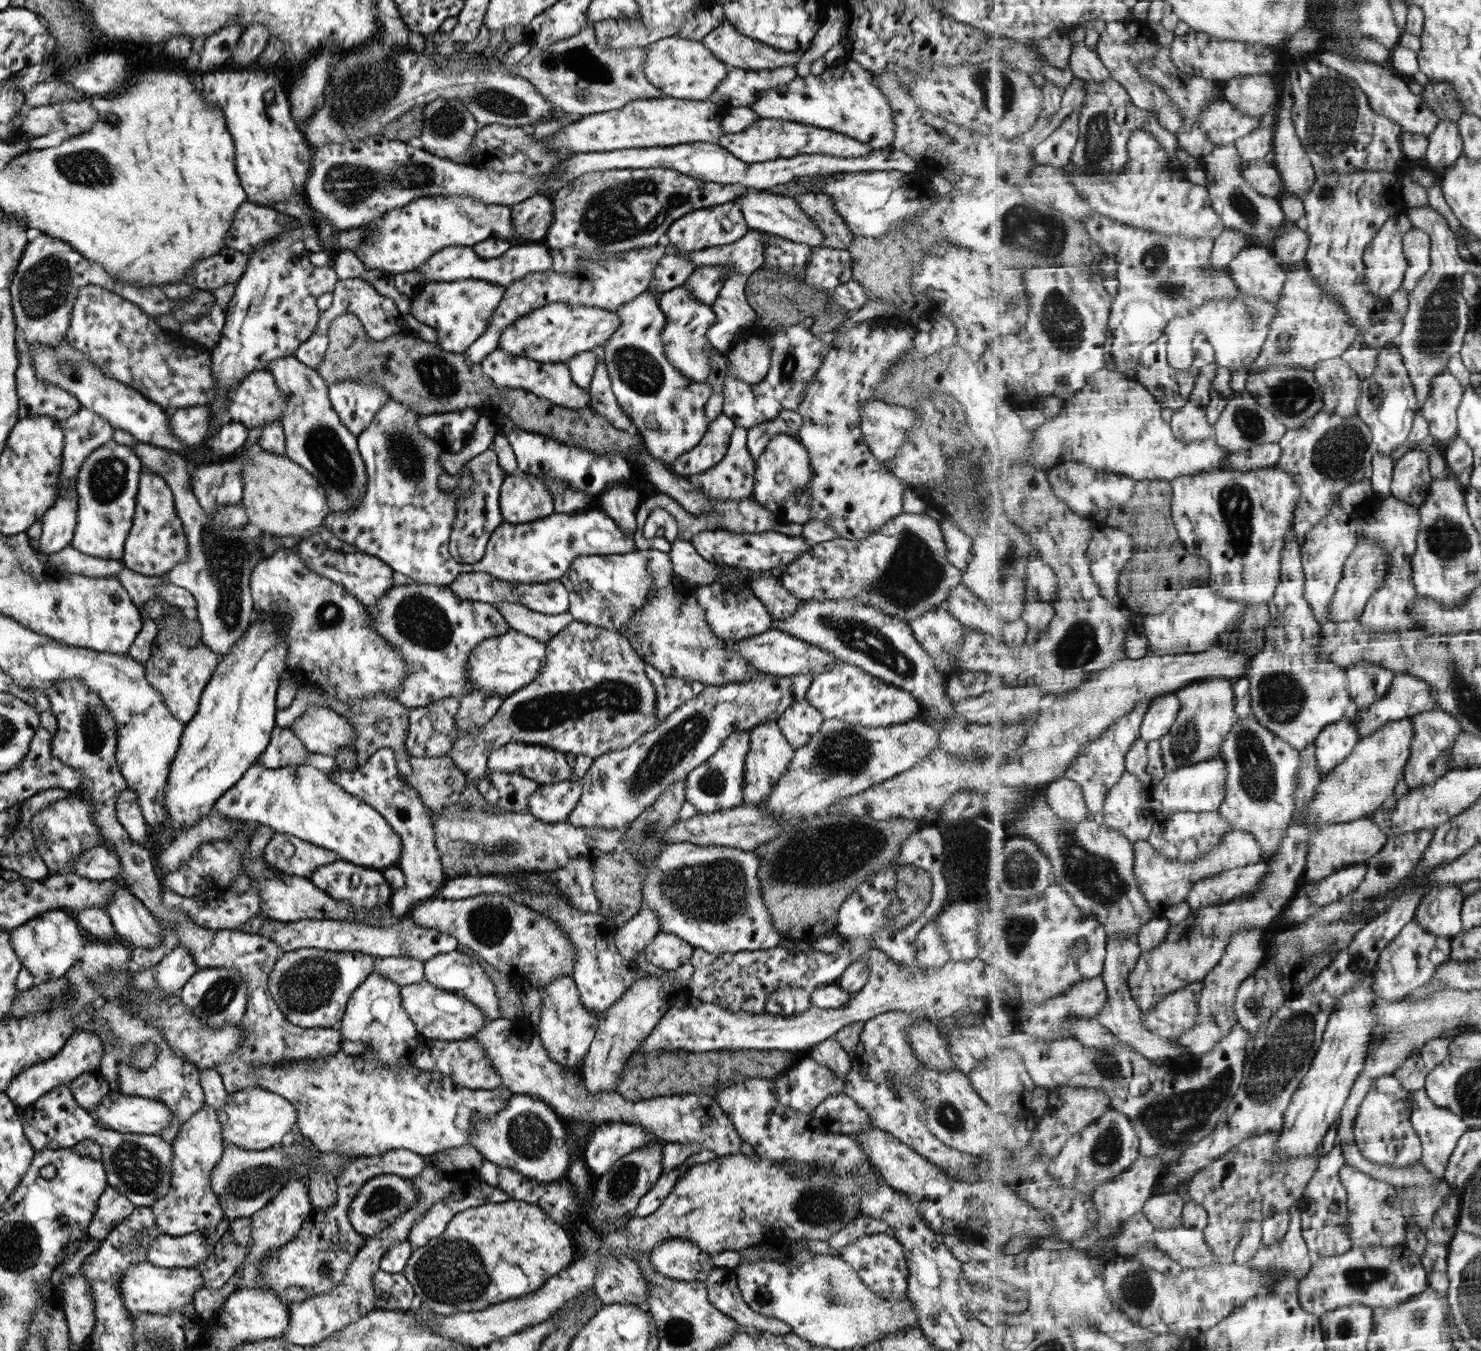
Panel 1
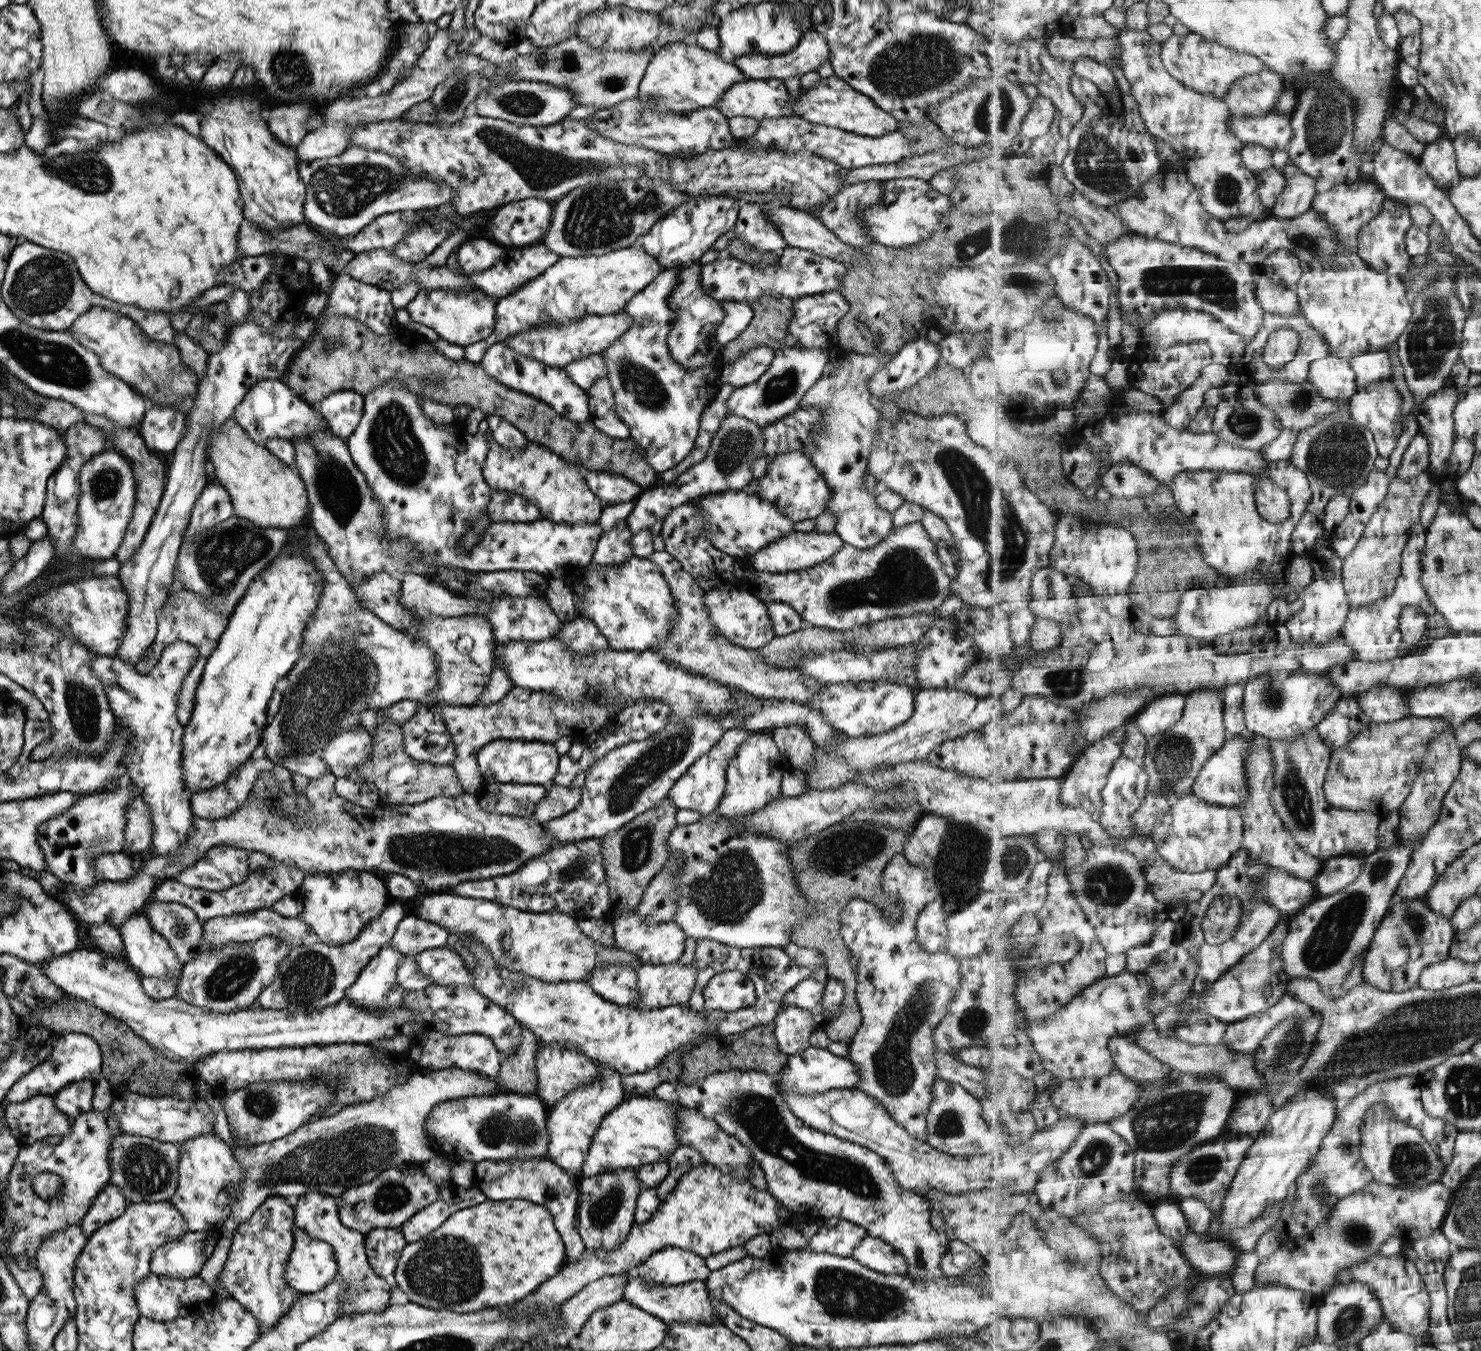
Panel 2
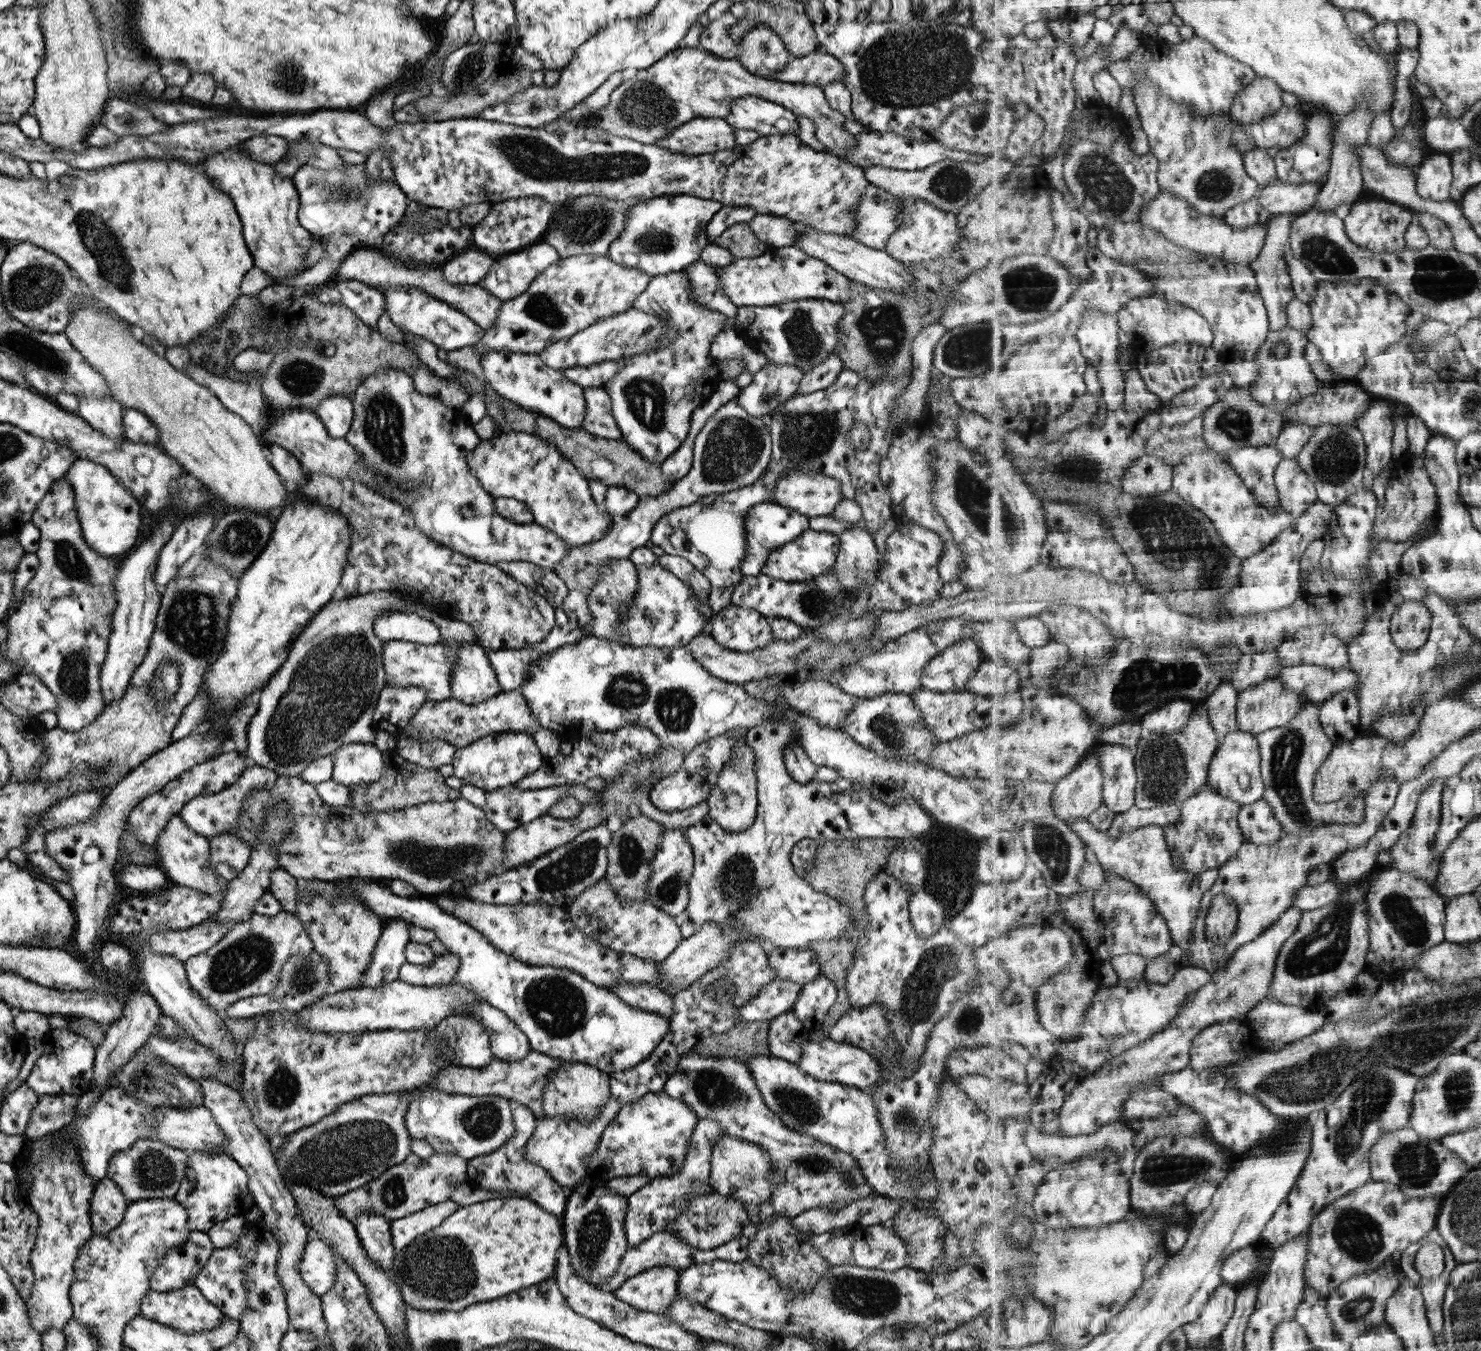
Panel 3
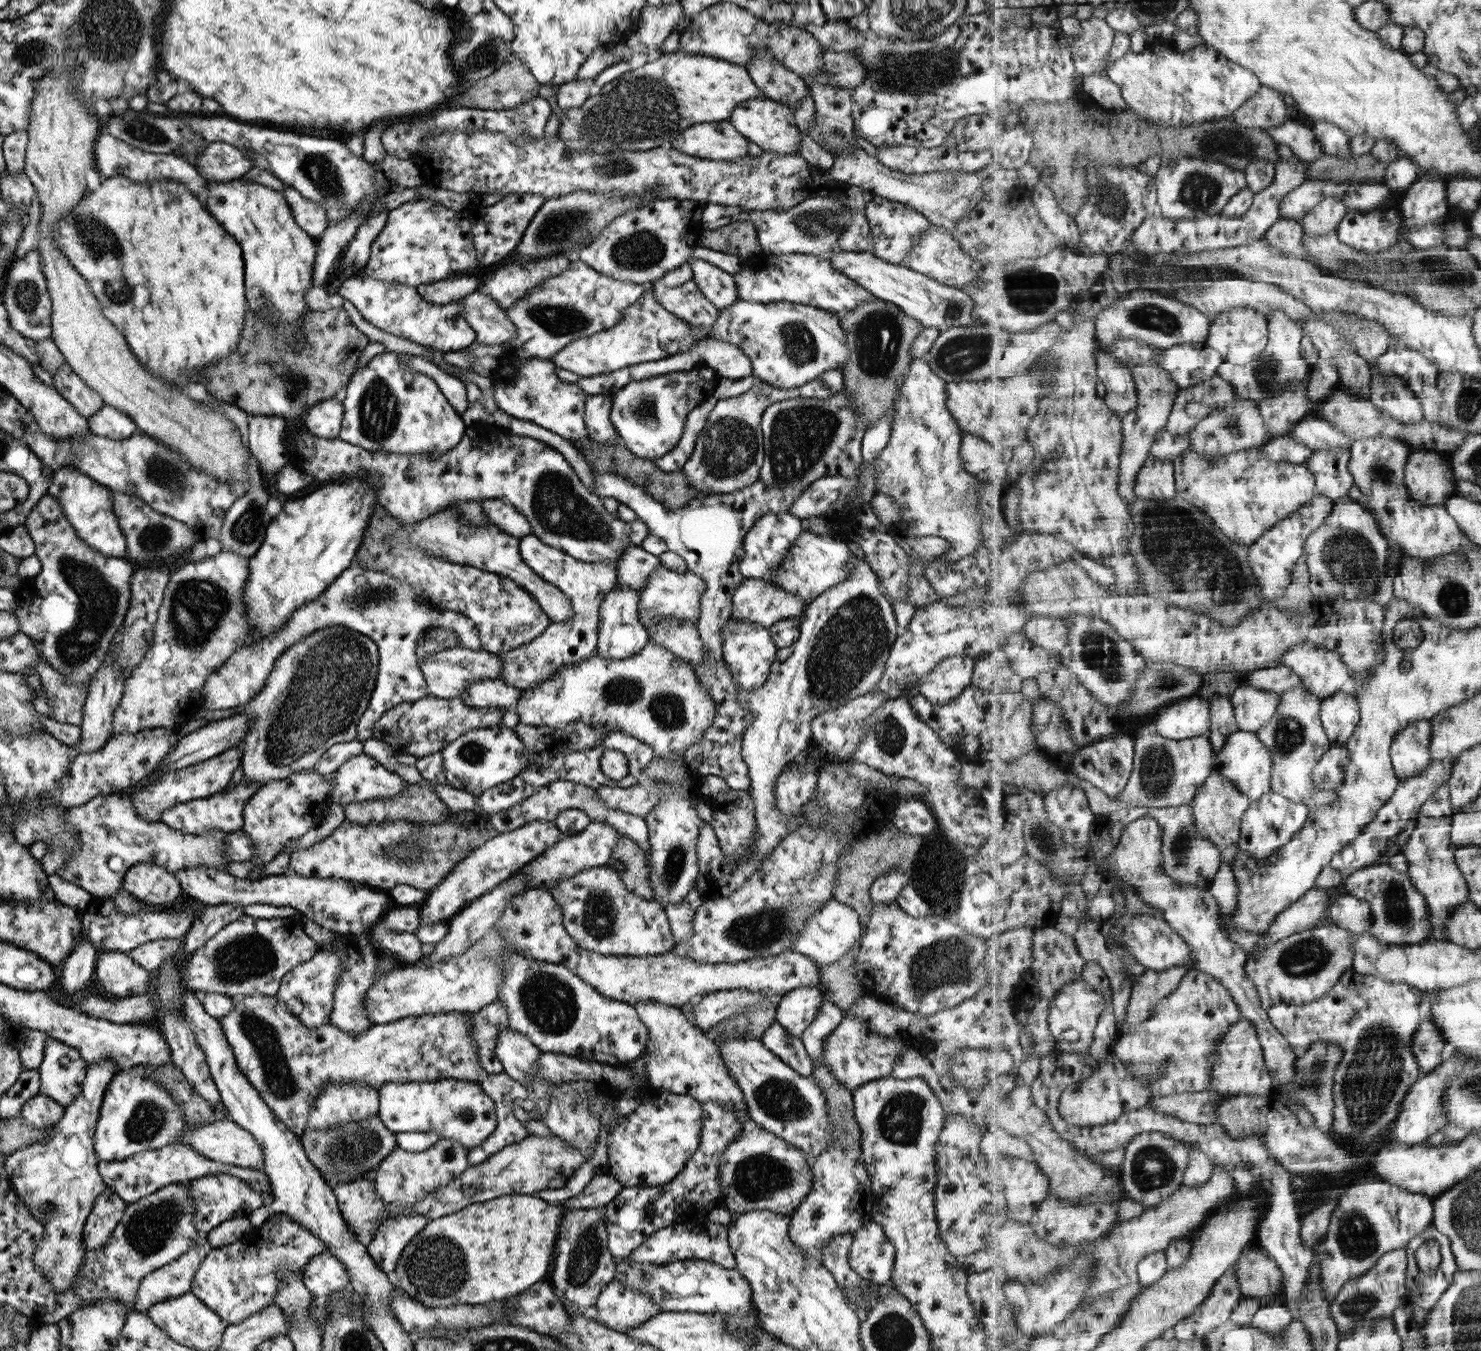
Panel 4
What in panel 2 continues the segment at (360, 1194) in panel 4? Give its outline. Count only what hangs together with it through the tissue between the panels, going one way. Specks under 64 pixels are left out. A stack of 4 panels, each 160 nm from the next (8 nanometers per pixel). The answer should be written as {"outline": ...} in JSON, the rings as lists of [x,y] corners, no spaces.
{"outline":[[[372,1228],[368,1230],[364,1234],[364,1253],[368,1267],[379,1278],[393,1273],[405,1243],[399,1229]]]}

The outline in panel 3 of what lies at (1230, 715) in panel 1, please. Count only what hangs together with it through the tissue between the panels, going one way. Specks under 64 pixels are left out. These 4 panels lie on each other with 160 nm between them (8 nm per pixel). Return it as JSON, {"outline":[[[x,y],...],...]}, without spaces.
{"outline":[[[1197,702],[1190,722],[1181,732],[1146,732],[1137,744],[1136,806],[1151,809],[1161,805],[1183,804],[1208,785],[1210,766],[1218,752],[1221,736],[1216,733],[1208,713]]]}

